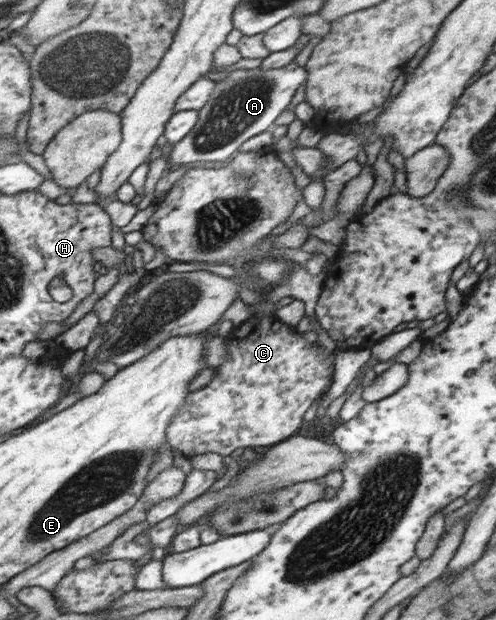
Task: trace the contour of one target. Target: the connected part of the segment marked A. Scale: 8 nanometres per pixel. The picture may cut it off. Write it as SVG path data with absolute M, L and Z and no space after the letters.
M290 61L284 67L275 69L262 70L260 67L254 69L235 69L228 73L226 79L215 82L215 88L212 89L206 104L199 111L199 117L196 119L194 126L178 141L171 144L166 150L167 162L169 164L188 164L188 162L224 162L232 152L238 150L238 146L252 138L255 134L264 132L274 118L288 106L292 100L292 94L296 88L307 80L307 70L304 67L298 67L296 62Z

